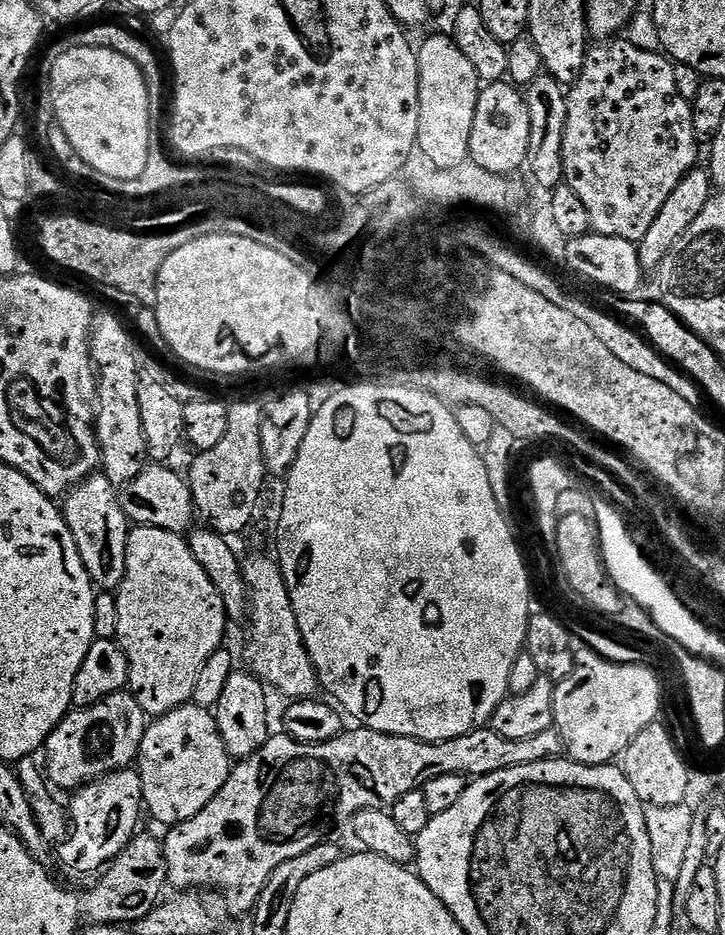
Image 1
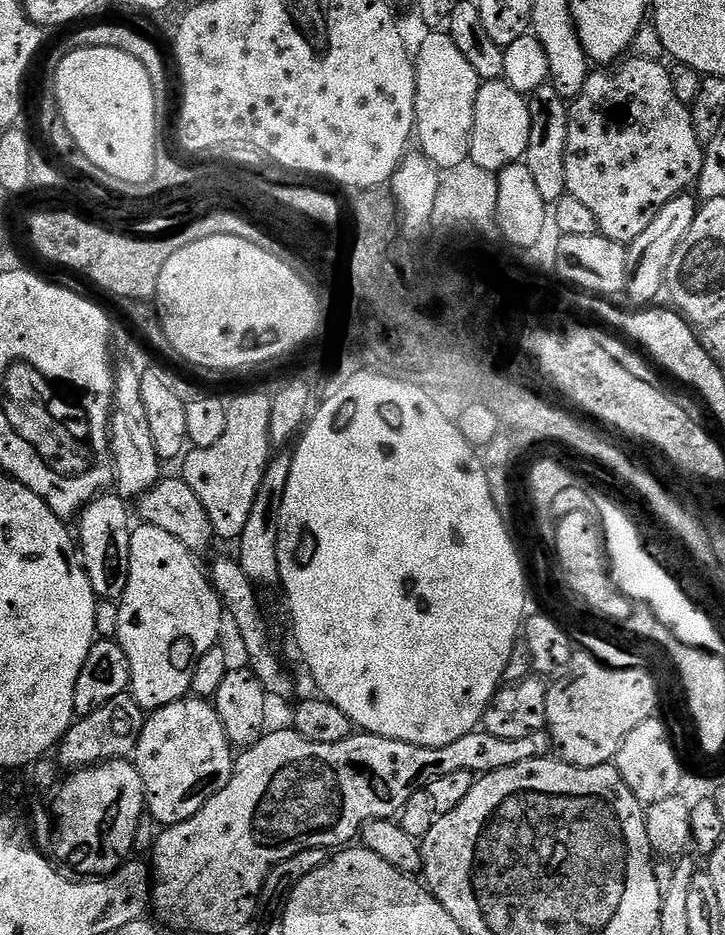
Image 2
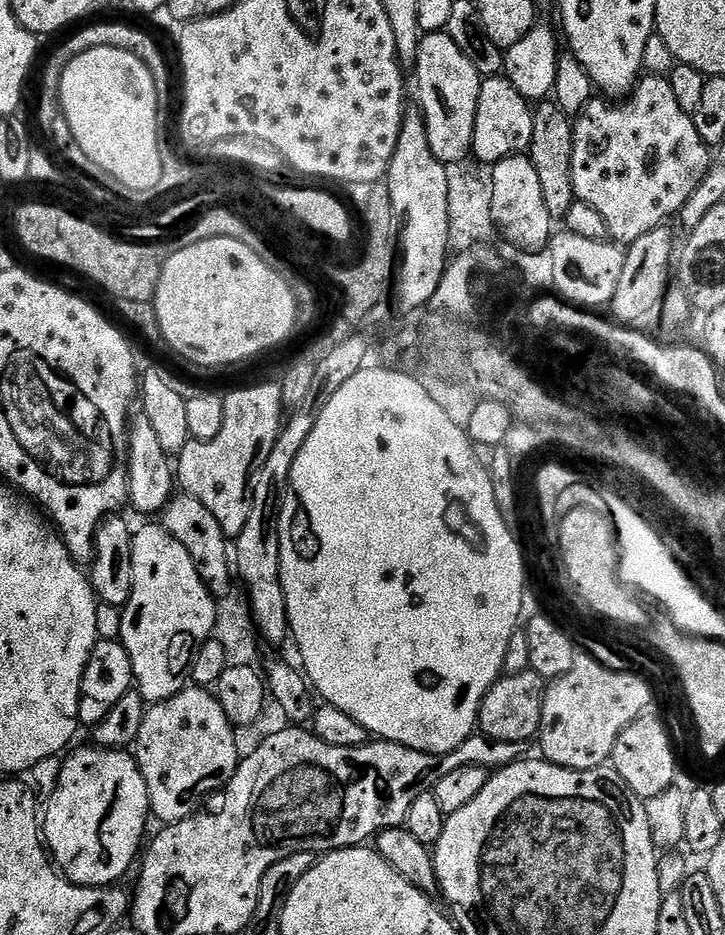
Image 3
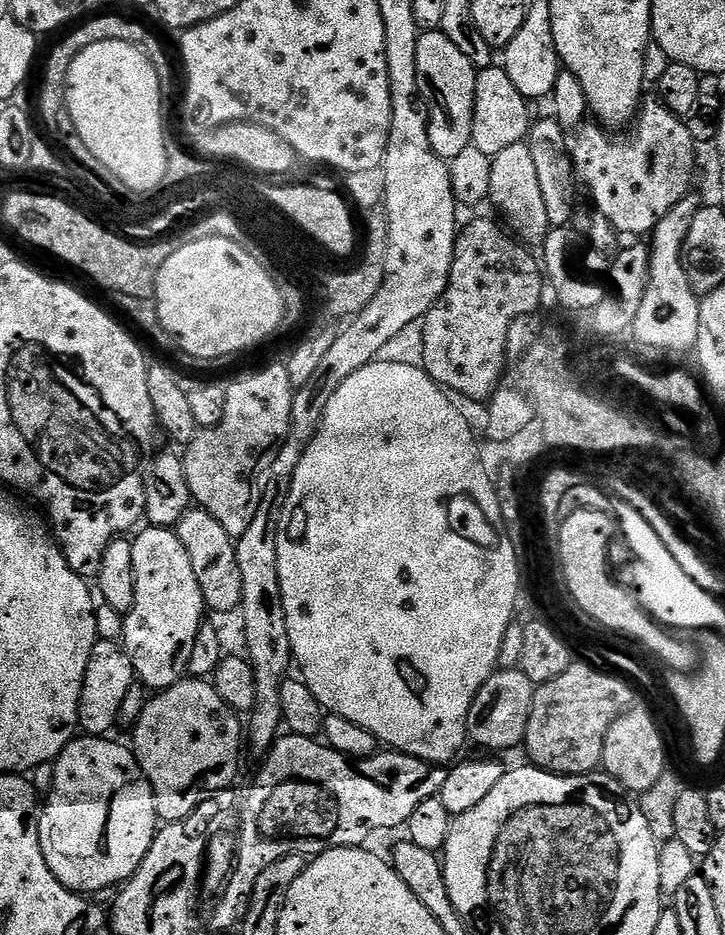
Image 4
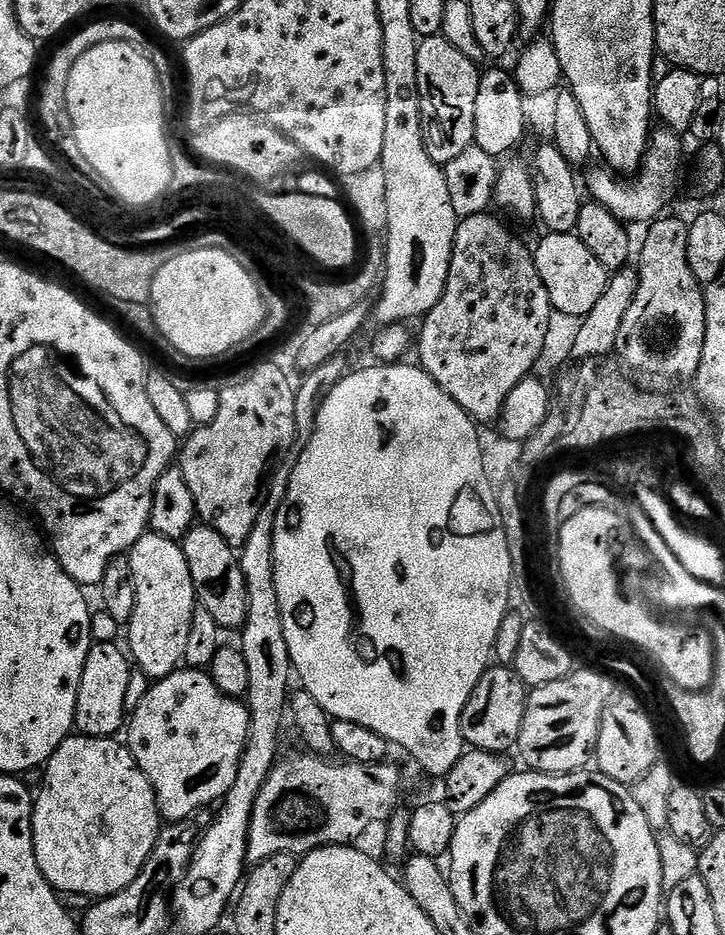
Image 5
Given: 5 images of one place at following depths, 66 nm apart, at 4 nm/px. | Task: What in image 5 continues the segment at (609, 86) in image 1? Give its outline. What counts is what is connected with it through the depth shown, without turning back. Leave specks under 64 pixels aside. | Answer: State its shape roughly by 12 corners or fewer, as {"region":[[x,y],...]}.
{"region":[[653,131],[639,172],[599,166],[593,201],[625,225],[651,225],[680,188],[684,144]]}

